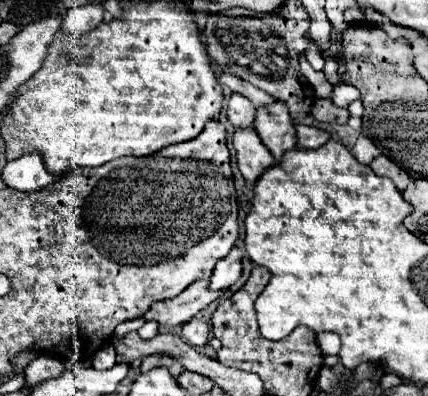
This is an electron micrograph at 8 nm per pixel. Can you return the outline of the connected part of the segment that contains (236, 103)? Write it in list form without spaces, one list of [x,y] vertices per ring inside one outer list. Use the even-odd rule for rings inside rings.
[[[230,94],[228,108],[226,108],[226,118],[232,122],[232,126],[238,126],[238,128],[252,126],[254,104],[248,98],[244,98],[242,94]]]

